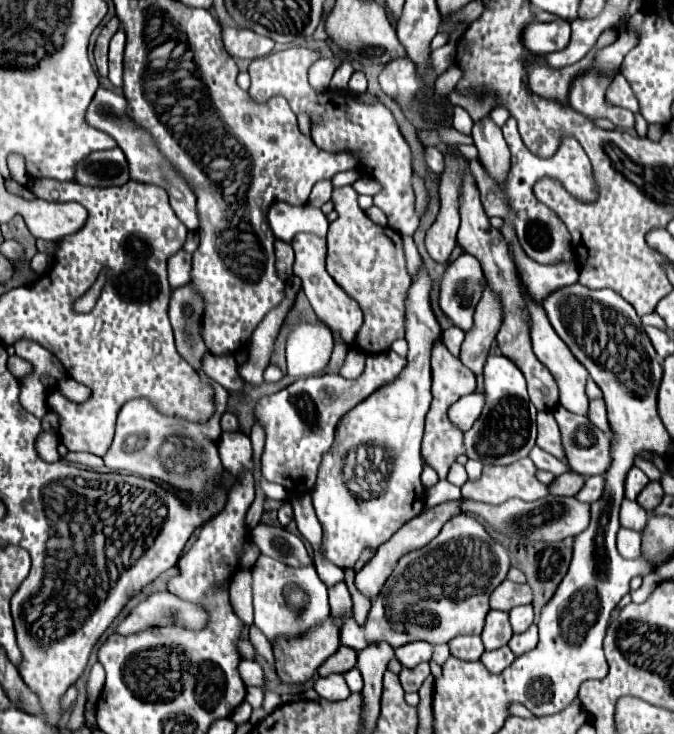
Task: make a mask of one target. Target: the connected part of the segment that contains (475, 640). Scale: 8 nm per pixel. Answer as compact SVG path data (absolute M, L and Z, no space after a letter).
M457 636L449 642L451 654L461 660L479 660L485 652L485 646L481 644L481 636Z

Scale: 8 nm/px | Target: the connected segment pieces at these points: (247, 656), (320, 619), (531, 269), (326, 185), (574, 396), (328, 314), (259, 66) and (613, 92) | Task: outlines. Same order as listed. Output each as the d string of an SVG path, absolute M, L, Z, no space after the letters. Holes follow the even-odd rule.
M241 638L237 642L237 652L239 652L239 656L243 660L255 660L257 658L257 650L255 650L255 646L253 646L253 642L249 638Z
M259 556L257 564L251 568L253 572L253 606L255 606L255 620L253 620L253 606L251 606L251 598L233 598L231 606L233 612L243 620L245 626L257 626L271 644L277 644L281 638L283 640L293 640L297 636L305 636L309 630L317 628L319 624L323 624L329 618L329 600L327 600L327 586L319 580L317 572L313 566L305 566L305 568L289 568L287 564L281 564L269 556ZM287 584L299 584L307 590L309 594L309 606L305 608L305 612L295 614L285 608L285 600L283 600L283 586Z
M507 222L503 224L501 234L505 236L507 244L513 244L513 258L515 258L517 272L521 274L523 286L527 288L529 296L533 296L533 300L541 302L545 296L549 296L557 288L563 288L563 286L577 282L579 270L575 264L571 264L571 262L537 264L535 260L529 260L529 256L525 256L525 252L521 250L521 246L515 238L513 228Z
M323 180L323 182L317 182L317 184L313 186L311 196L309 196L309 206L321 208L325 202L331 200L331 190L333 190L331 180L327 180L327 182L325 182L325 180Z
M519 279L522 292L526 301L526 306L530 315L530 337L533 342L533 352L535 356L549 368L549 372L553 374L553 378L559 384L561 390L561 406L565 406L569 412L577 412L577 414L587 414L587 394L585 392L585 382L589 378L589 374L585 372L583 364L569 352L569 348L565 348L565 344L561 344L561 340L557 340L557 332L553 329L549 322L549 318L545 316L545 310L541 304L534 302L526 293Z
M297 234L291 242L293 250L295 250L295 264L293 264L293 274L297 278L301 278L303 282L303 292L305 296L309 298L315 314L325 320L331 330L339 330L343 340L353 346L355 344L355 338L357 338L357 332L361 330L361 324L363 324L363 312L359 308L359 304L349 296L345 294L343 288L337 286L337 282L327 274L325 270L325 259L327 254L327 245L325 238L317 238L313 234Z
M291 46L281 52L271 52L269 56L257 58L249 64L251 88L249 96L255 102L265 102L273 94L287 98L295 114L307 114L313 128L313 142L327 152L351 152L359 158L359 168L363 174L375 178L381 184L381 192L373 196L375 206L379 206L387 218L389 226L403 236L413 236L419 226L419 216L415 210L413 192L413 170L411 152L403 140L393 114L381 102L361 102L353 92L339 94L333 90L315 90L309 84L309 68L321 58L321 52L311 46Z
M617 74L617 78L613 80L613 84L609 86L607 90L607 100L615 106L623 106L623 108L629 108L631 112L637 112L639 106L637 106L637 98L633 96L633 90L629 88L629 82Z

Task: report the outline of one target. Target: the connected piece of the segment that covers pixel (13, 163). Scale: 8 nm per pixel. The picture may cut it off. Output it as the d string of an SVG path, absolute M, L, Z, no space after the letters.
M13 154L9 156L9 170L11 170L11 178L19 184L27 184L27 178L23 178L27 172L25 172L25 162L21 156Z

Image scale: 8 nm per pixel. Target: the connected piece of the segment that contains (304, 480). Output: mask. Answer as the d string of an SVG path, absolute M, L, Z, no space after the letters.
M393 350L381 354L367 354L365 372L357 380L347 380L343 376L325 376L325 374L309 376L309 378L295 380L291 386L287 386L285 390L273 396L261 398L255 408L255 414L257 414L257 422L265 426L265 434L267 434L265 450L261 456L263 476L271 482L281 484L287 490L289 498L309 494L317 480L323 454L329 452L329 448L333 446L339 420L359 402L369 398L375 390L397 380L397 376L403 372L405 366L407 366L407 358L399 356Z

